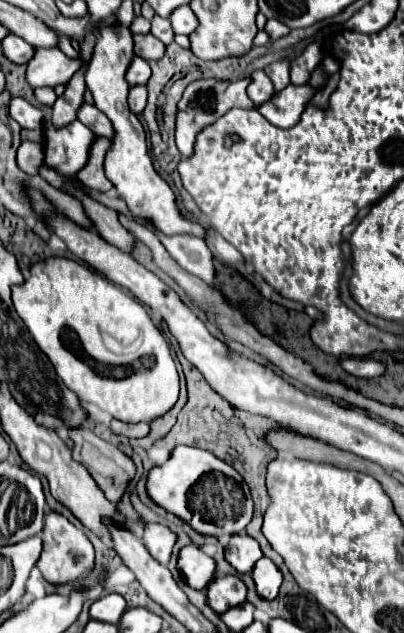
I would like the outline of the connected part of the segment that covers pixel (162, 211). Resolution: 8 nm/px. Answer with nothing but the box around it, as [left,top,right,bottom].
[86,23,206,239]

